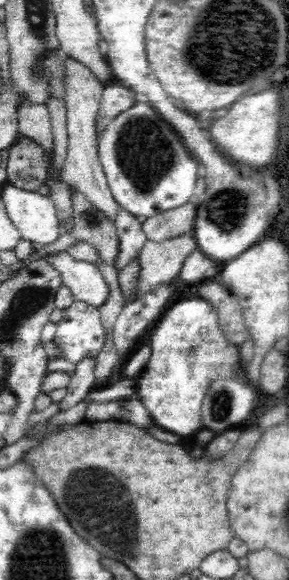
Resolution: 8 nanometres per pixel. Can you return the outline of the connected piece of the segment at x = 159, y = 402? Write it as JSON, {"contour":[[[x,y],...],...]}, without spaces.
{"contour":[[[195,297],[170,304],[155,324],[147,342],[151,346],[151,357],[134,379],[134,391],[139,396],[139,401],[147,408],[155,426],[162,430],[180,438],[197,434],[204,428],[201,403],[209,385],[215,379],[235,377],[242,372],[239,347],[225,338],[225,332],[219,326],[219,316],[215,306],[207,300]]]}

